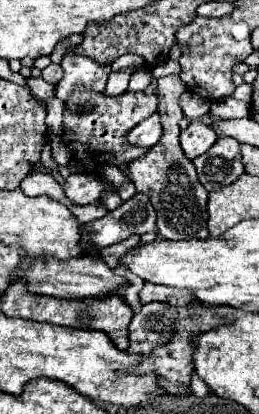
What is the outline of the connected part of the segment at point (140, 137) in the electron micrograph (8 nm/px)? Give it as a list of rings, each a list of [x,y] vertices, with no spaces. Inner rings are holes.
[[[155,112],[153,116],[145,118],[143,122],[139,122],[131,132],[129,132],[129,142],[135,146],[145,146],[151,148],[155,142],[159,142],[161,138],[161,122],[159,122],[159,114]]]

